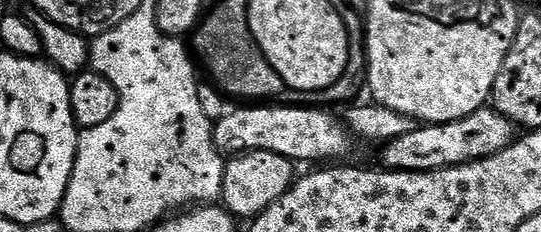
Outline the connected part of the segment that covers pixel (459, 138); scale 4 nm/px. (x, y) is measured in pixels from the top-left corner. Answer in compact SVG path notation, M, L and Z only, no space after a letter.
M485 107L474 111L474 115L466 115L445 125L424 125L410 131L410 135L387 142L383 146L383 168L398 173L428 173L431 169L449 169L494 155L511 145L513 140L512 122L495 109Z

